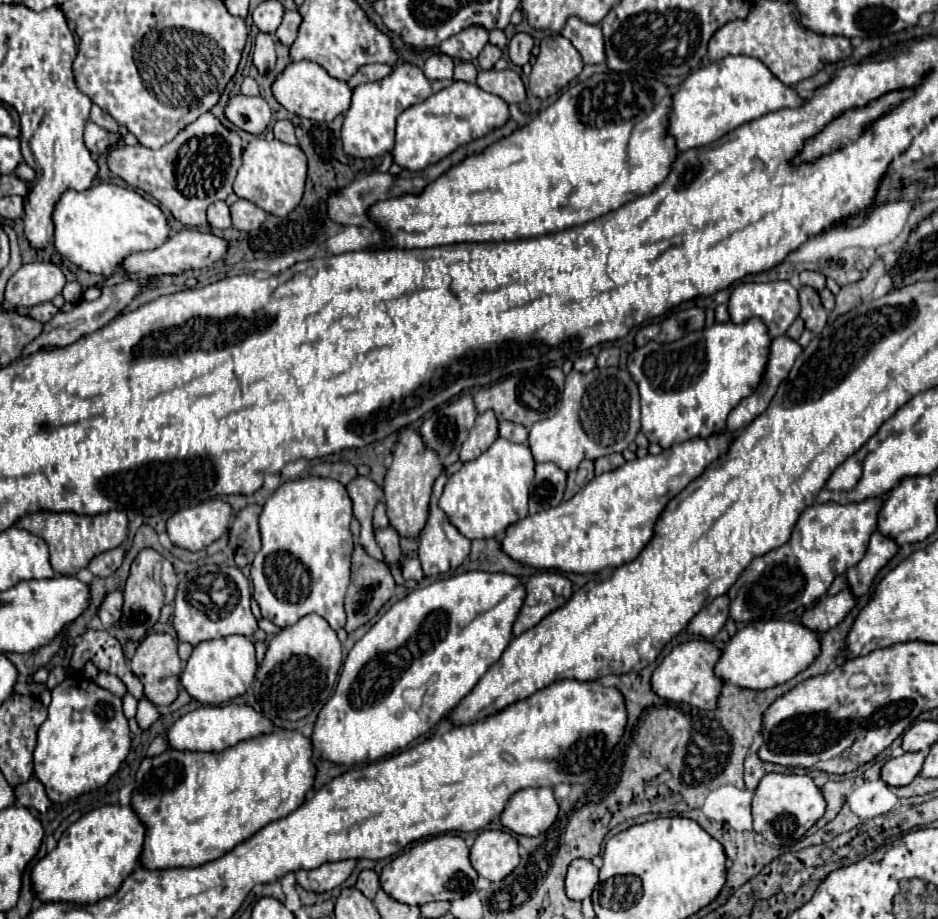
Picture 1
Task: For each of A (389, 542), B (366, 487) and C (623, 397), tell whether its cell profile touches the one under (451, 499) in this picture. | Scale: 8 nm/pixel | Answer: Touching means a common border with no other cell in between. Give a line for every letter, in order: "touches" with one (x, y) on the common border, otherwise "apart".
A: apart
B: apart
C: touches (531, 453)

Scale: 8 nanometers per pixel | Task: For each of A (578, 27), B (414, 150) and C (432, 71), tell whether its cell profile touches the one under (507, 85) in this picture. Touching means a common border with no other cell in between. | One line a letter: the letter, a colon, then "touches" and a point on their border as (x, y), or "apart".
A: apart
B: touches (492, 93)
C: apart

